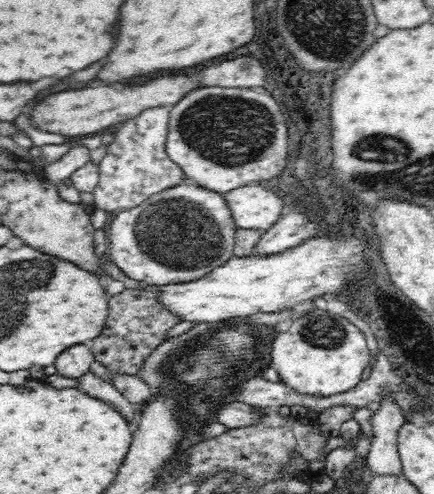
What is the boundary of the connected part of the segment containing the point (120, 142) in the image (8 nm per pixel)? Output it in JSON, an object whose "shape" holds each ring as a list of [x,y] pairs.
{"shape":[[[170,108],[145,110],[136,118],[124,121],[113,134],[114,140],[98,164],[99,183],[93,192],[97,208],[108,212],[130,210],[149,196],[188,182],[184,171],[167,153]]]}

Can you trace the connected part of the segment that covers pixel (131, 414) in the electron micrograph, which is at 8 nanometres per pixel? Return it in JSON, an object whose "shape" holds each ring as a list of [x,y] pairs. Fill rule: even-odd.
{"shape":[[[91,371],[80,377],[80,390],[84,390],[88,396],[94,396],[106,404],[112,404],[128,422],[136,416],[135,407],[114,385],[104,382]]]}

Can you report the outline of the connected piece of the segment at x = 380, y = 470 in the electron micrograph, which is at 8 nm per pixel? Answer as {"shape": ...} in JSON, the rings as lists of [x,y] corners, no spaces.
{"shape":[[[384,399],[380,403],[380,409],[369,419],[374,426],[374,439],[370,446],[370,454],[367,464],[372,477],[394,476],[400,478],[403,475],[400,457],[397,452],[398,428],[404,424],[402,409],[390,401]]]}

